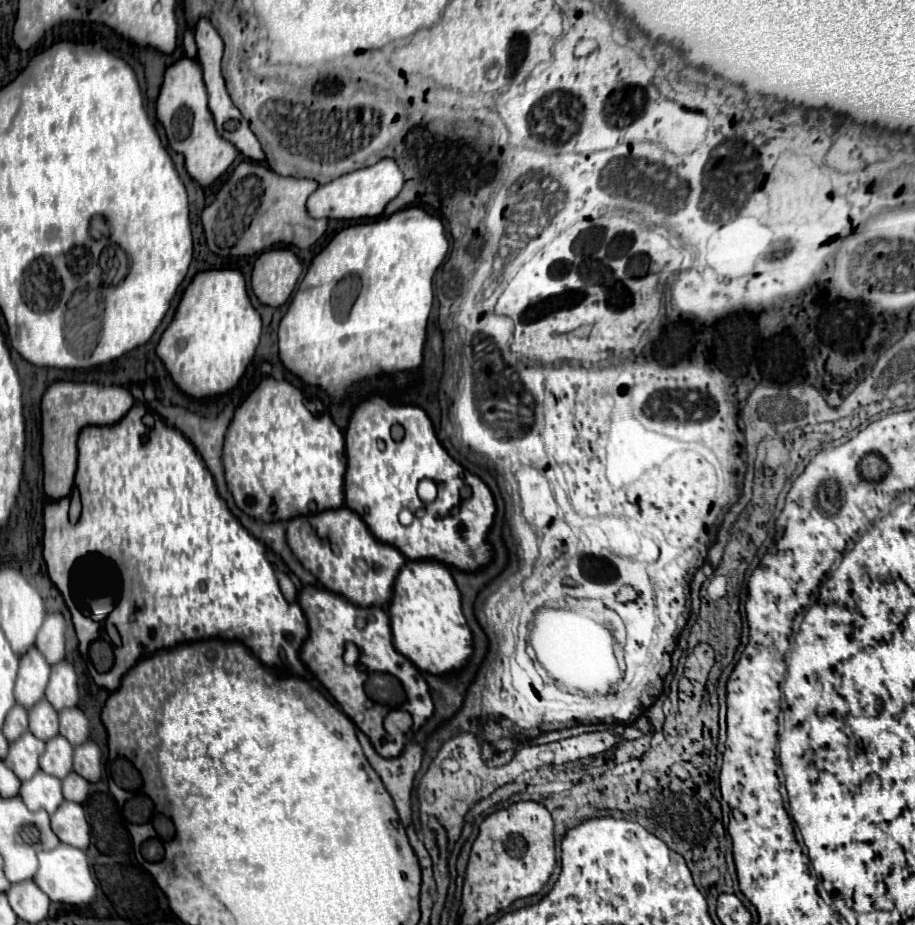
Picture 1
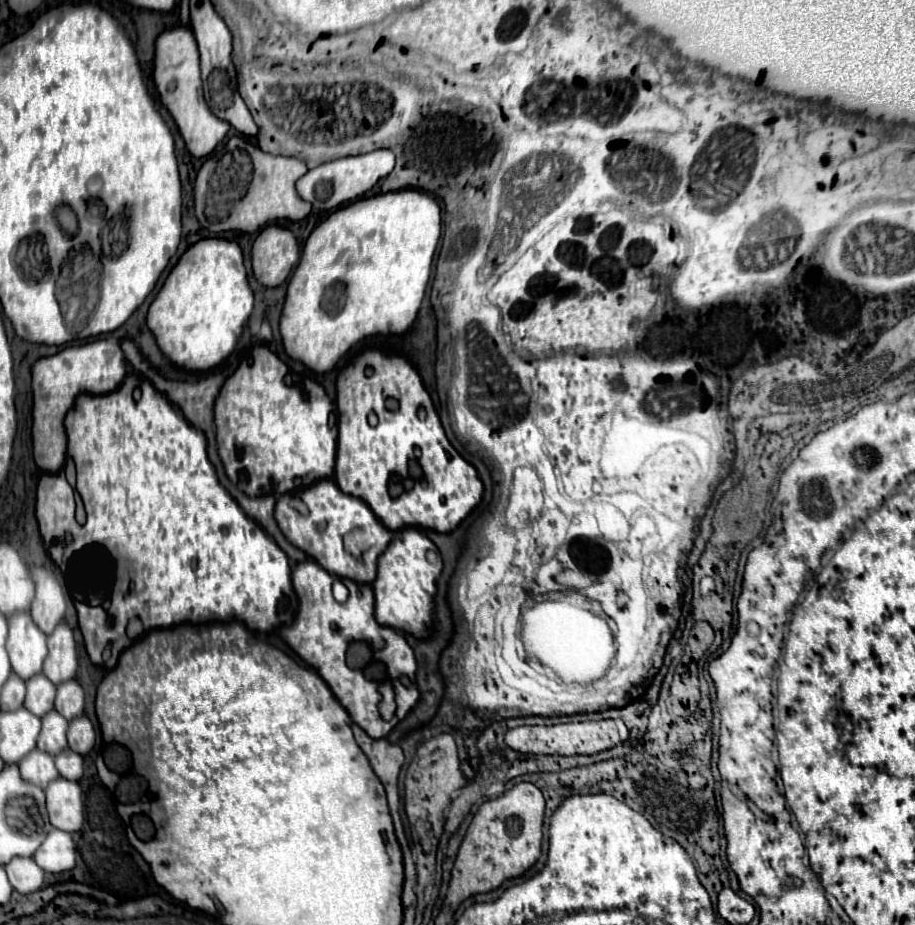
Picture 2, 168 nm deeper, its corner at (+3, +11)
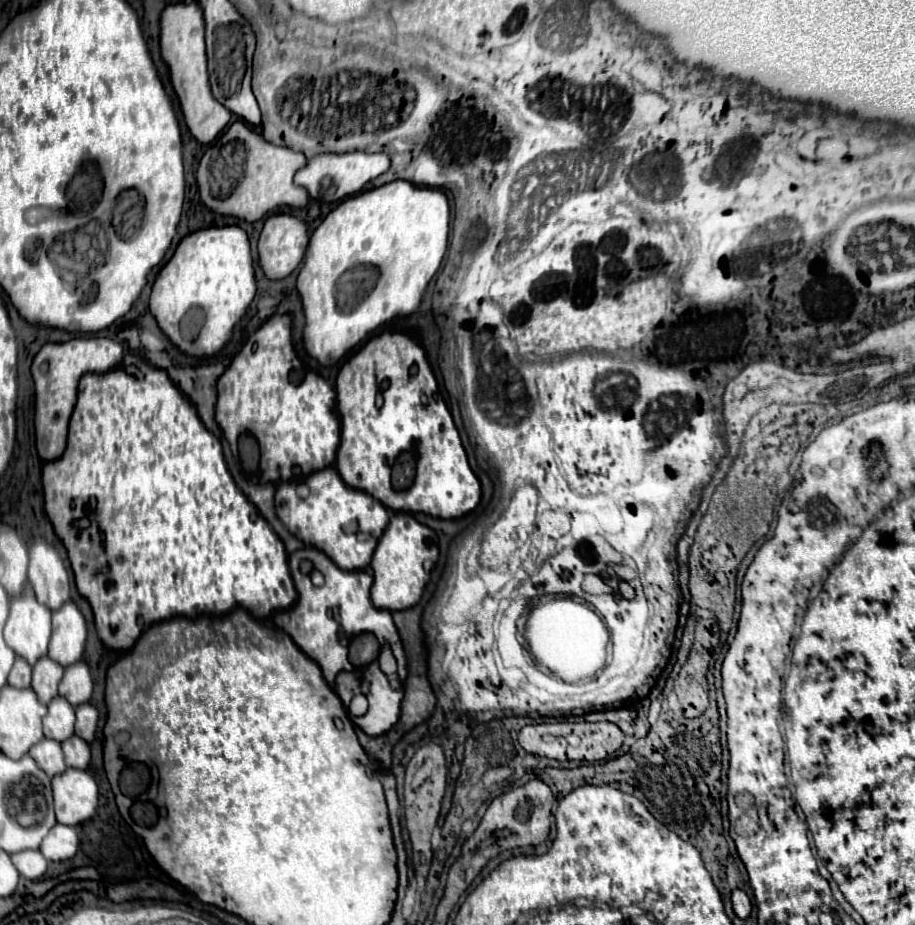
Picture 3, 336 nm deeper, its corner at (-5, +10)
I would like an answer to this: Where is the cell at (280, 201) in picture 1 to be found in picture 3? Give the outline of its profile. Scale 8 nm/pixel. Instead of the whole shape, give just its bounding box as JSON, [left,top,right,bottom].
[197,122,307,222]

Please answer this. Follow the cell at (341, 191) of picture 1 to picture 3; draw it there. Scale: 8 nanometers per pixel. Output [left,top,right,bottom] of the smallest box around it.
[295,152,389,202]

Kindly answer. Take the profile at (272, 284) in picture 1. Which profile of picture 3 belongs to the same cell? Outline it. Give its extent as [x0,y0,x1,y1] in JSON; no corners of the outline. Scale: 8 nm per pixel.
[259,214,309,280]

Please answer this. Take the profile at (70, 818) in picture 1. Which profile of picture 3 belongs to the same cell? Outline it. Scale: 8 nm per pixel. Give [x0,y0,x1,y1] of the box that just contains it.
[53,768,99,824]

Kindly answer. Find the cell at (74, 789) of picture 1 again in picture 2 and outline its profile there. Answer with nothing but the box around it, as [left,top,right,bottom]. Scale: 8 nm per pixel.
[55,749,83,781]

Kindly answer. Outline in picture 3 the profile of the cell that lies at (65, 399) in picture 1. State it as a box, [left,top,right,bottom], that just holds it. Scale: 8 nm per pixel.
[31,338,123,460]

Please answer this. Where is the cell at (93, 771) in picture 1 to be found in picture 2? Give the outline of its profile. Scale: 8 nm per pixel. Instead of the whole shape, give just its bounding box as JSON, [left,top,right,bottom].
[67,715,95,755]

